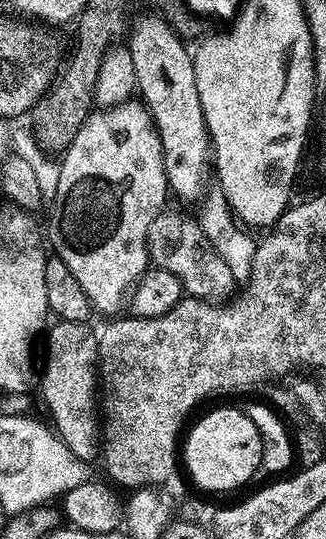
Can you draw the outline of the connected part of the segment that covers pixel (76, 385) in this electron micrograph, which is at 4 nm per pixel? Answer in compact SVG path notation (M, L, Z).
M60 320L48 327L44 339L45 371L41 374L41 394L53 417L56 435L79 460L92 463L93 457L99 454L99 359L97 334L89 328L84 322Z

